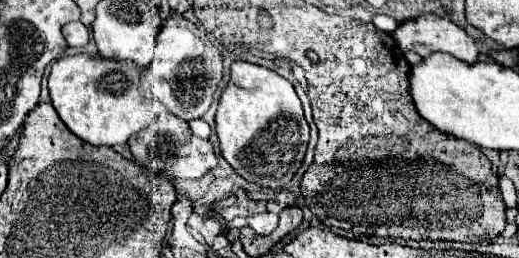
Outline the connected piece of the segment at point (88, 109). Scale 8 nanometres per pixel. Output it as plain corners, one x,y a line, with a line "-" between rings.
86,53
60,57
48,77
50,101
66,127
92,145
124,145
150,123
148,99
142,87
142,71
132,61
110,61

